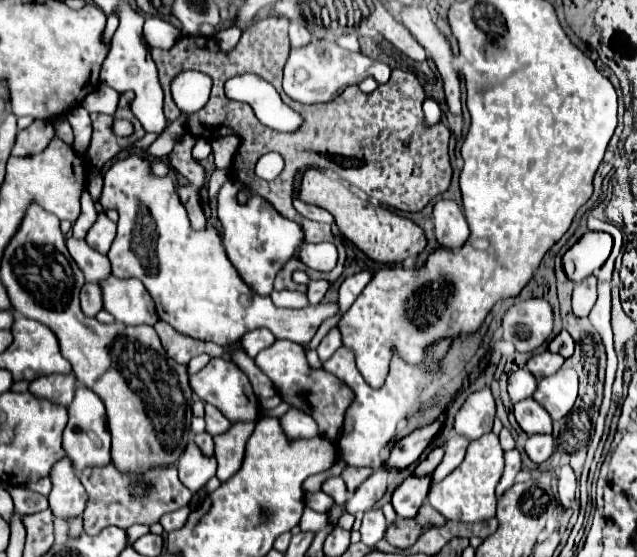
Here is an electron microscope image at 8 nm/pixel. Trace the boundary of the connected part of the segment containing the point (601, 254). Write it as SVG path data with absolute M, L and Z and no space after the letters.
M585 232L575 244L583 244L583 278L587 278L609 258L613 238L605 232Z

